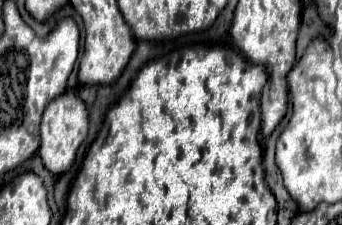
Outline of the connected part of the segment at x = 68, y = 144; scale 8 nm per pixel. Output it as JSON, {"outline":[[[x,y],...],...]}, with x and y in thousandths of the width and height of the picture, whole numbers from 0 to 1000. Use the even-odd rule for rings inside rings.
{"outline":[[[193,409],[140,462],[140,480],[129,489],[129,516],[123,516],[123,551],[117,551],[111,684],[117,684],[135,756],[152,782],[170,791],[205,756],[205,738],[222,711],[222,676],[228,676],[234,640],[246,631],[251,596],[257,596],[257,489],[251,489],[251,462],[216,409]]]}

